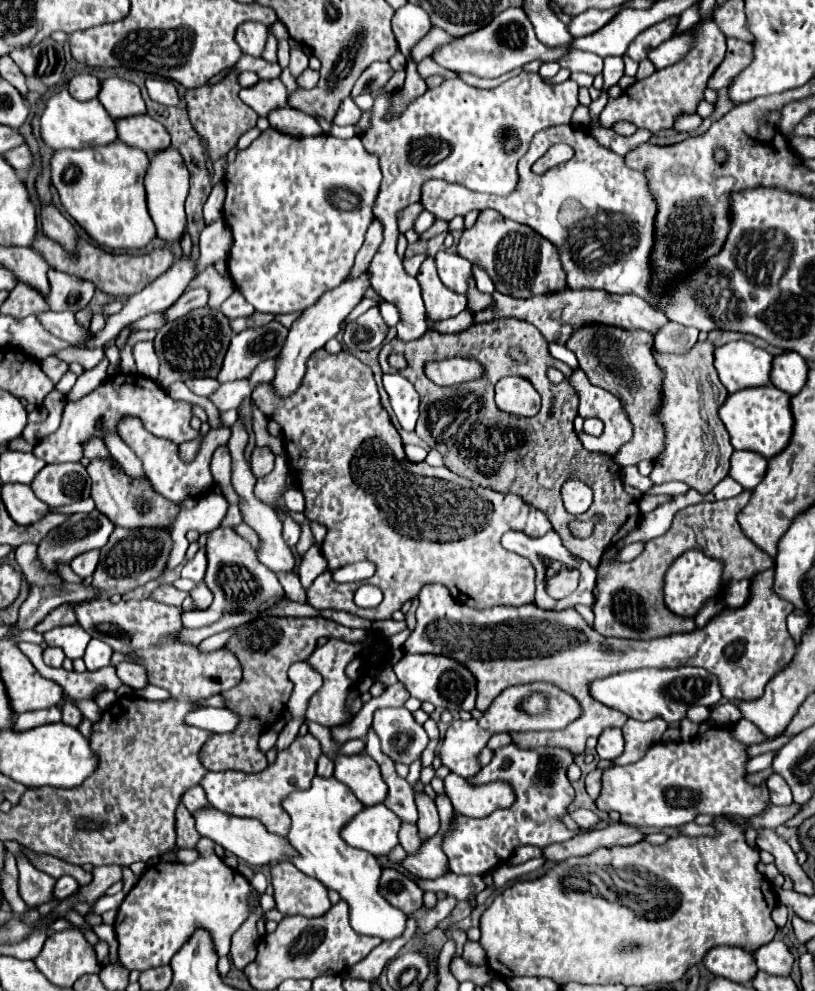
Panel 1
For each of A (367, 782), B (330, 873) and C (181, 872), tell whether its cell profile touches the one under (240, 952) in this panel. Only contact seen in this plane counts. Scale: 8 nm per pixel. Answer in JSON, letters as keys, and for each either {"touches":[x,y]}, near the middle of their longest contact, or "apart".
{"A":"apart","B":"apart","C":{"touches":[238,929]}}

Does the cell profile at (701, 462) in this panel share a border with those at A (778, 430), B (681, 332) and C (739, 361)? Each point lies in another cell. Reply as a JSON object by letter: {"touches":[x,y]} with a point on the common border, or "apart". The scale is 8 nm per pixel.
{"A":{"touches":[725,425]},"B":{"touches":[676,354]},"C":{"touches":[717,372]}}

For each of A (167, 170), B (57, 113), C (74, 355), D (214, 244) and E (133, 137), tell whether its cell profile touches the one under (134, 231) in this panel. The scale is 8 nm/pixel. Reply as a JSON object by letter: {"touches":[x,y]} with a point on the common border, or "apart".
{"A":{"touches":[146,198]},"B":{"touches":[87,147]},"C":"apart","D":"apart","E":{"touches":[135,147]}}

